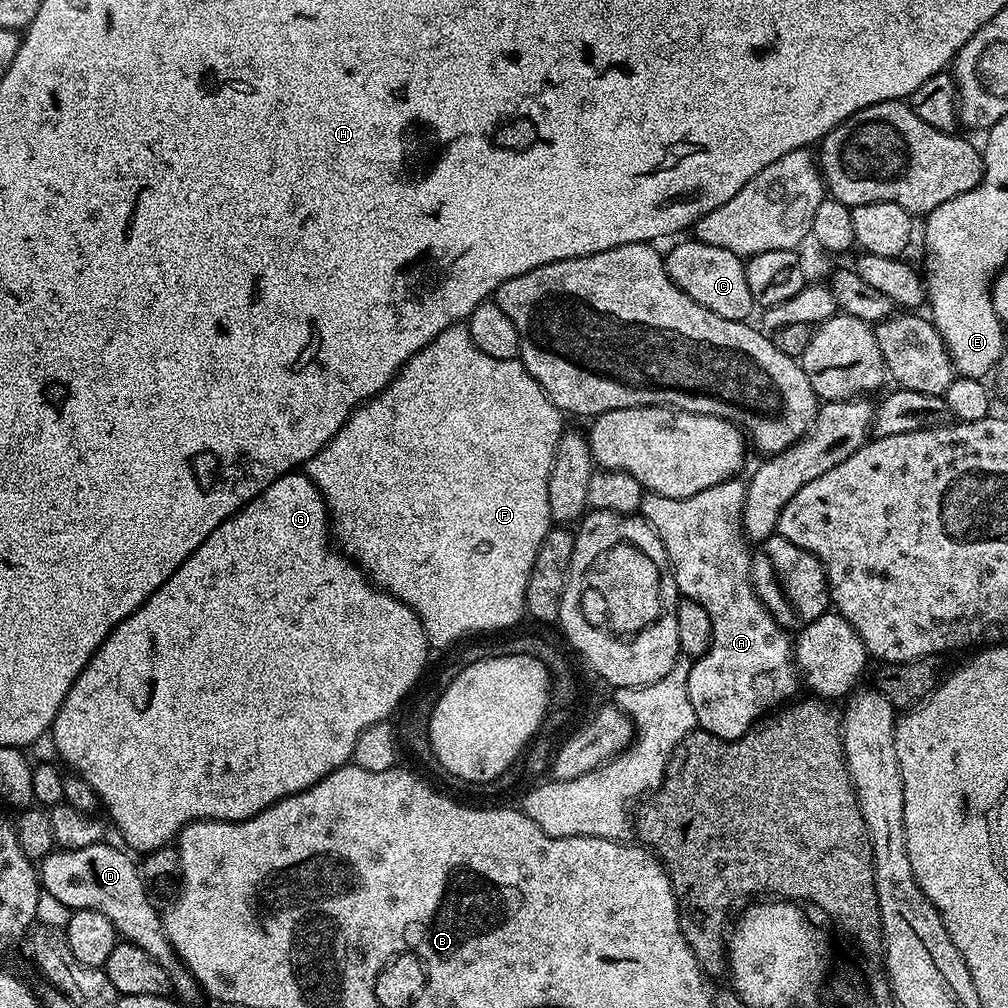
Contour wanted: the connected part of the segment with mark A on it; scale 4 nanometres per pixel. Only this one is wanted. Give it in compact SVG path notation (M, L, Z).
M733 478L698 494L690 494L690 498L666 498L657 492L648 492L642 498L639 510L639 515L648 521L658 538L662 538L681 597L698 602L698 606L710 614L714 638L710 642L710 650L692 660L688 689L697 725L723 740L742 738L742 734L752 729L757 720L791 701L797 695L796 684L798 688L793 637L769 614L752 588L752 552L742 527L745 487L743 479Z

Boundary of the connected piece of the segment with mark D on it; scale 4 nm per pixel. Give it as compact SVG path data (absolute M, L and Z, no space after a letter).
M108 843L82 846L82 850L53 850L38 864L43 891L54 895L63 906L71 910L98 910L106 914L121 941L146 950L150 958L154 958L166 969L168 977L172 979L175 999L180 1002L185 1000L188 1004L194 1003L196 999L201 999L201 986L184 967L172 948L172 943L166 938L161 913L156 913L157 905L146 891L146 881L137 861L135 864L131 860L133 857L123 847L115 848Z

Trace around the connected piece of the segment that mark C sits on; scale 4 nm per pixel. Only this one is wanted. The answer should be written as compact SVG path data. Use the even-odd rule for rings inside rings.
M689 238L666 252L664 265L672 281L694 298L698 306L706 306L706 310L714 310L714 314L722 314L722 318L742 321L747 321L754 311L750 286L746 286L745 261L738 254Z

